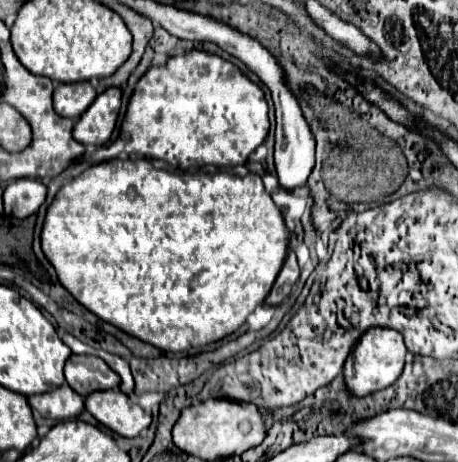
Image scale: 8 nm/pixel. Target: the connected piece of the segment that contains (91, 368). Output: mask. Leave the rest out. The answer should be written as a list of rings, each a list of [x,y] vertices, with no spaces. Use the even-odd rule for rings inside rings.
[[[71,355],[65,363],[65,379],[67,375],[69,387],[81,397],[87,397],[89,393],[99,389],[119,387],[119,375],[115,375],[115,371],[111,371],[107,363],[103,363],[103,359],[91,355]]]

